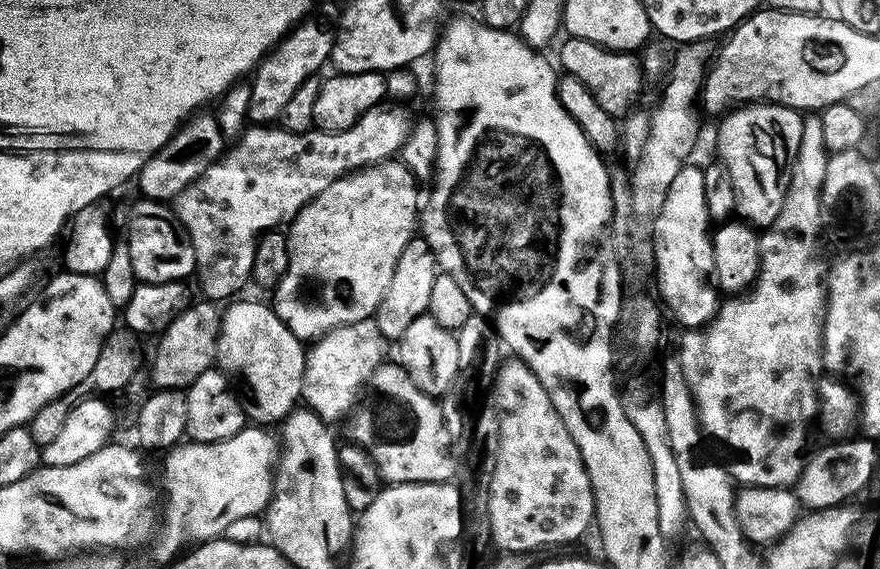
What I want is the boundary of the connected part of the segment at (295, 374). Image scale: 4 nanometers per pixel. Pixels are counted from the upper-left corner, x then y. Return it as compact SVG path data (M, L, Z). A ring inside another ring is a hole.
M237 299L235 302L237 304L232 304L229 306L228 309L223 309L221 318L220 318L220 337L216 339L216 359L218 361L219 367L223 369L225 373L237 385L238 383L241 384L242 387L245 388L246 391L248 391L248 396L250 399L252 399L252 414L250 410L250 416L252 419L252 416L254 419L253 421L259 422L261 425L264 426L272 426L272 423L283 421L284 417L288 415L289 412L293 411L301 403L302 400L302 393L304 391L304 362L306 359L306 348L305 345L301 342L298 337L291 332L291 330L288 329L288 327L285 326L283 322L280 321L278 318L278 314L276 313L275 307L269 306L268 308L264 304L259 304L256 300L240 300Z

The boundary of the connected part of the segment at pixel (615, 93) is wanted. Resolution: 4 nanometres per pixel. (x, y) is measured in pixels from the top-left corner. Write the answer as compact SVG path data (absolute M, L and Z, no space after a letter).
M577 36L565 41L560 48L559 67L564 67L563 71L567 75L578 78L578 82L582 82L582 86L586 86L590 94L594 94L595 101L598 106L602 106L602 110L606 110L606 114L623 118L637 107L636 99L640 96L640 87L643 86L645 77L642 75L641 61L635 60L637 57L633 53L612 52L609 48L586 42Z

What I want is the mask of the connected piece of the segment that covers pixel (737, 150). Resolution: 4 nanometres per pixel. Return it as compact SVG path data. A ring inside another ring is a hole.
M745 103L733 107L723 119L716 132L716 152L734 182L736 211L757 229L769 228L778 218L790 186L798 142L802 142L801 113L786 105Z

